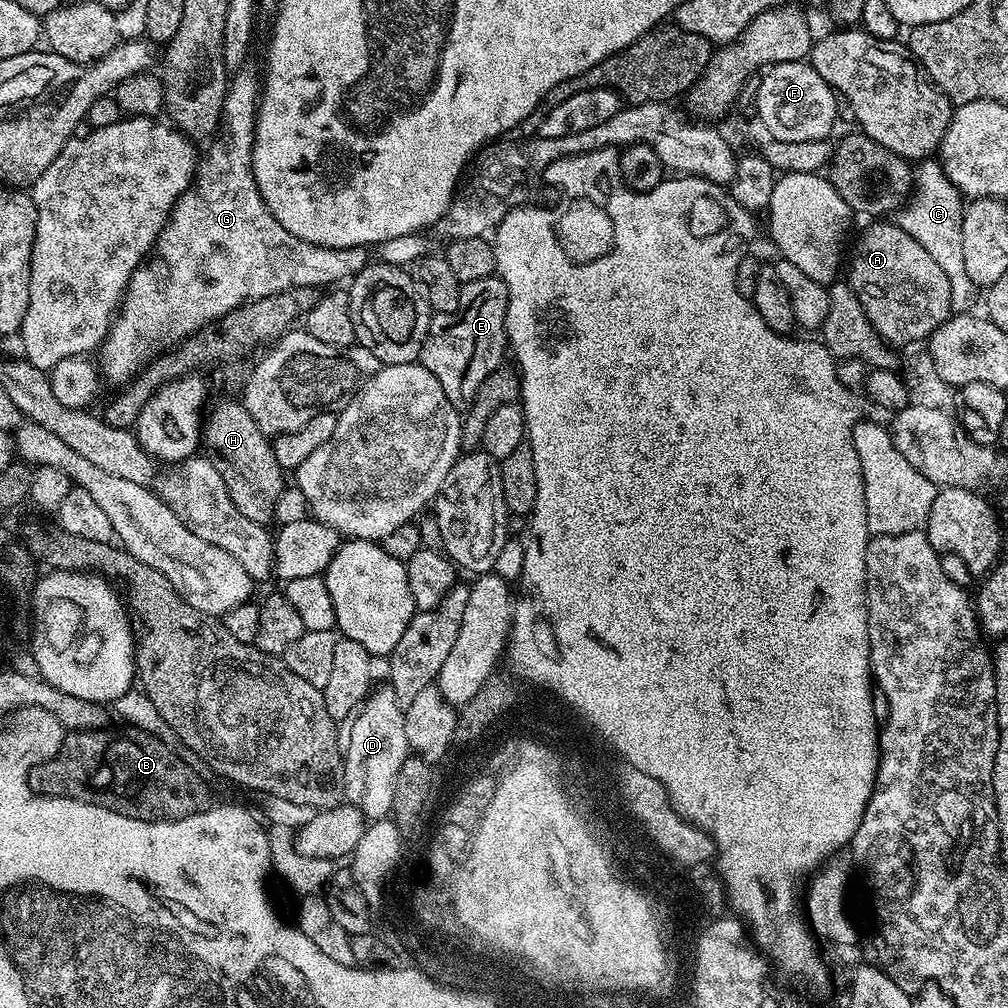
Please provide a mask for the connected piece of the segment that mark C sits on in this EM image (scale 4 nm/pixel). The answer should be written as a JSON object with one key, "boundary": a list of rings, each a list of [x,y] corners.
{"boundary":[[[928,158],[915,169],[914,191],[898,212],[900,228],[910,234],[910,238],[914,238],[914,242],[918,242],[930,254],[930,258],[938,262],[938,266],[942,266],[950,282],[952,307],[960,314],[971,309],[968,307],[971,306],[976,292],[978,293],[978,286],[972,281],[970,274],[966,274],[966,258],[962,258],[962,222],[965,207],[965,197],[944,173],[943,163]]]}

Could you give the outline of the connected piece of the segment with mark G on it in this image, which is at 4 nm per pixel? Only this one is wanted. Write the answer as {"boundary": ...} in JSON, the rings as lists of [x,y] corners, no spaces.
{"boundary":[[[244,66],[231,73],[224,99],[220,140],[213,139],[207,145],[208,157],[197,163],[191,188],[187,188],[173,206],[171,217],[160,232],[154,251],[138,266],[138,270],[134,270],[108,334],[98,349],[98,367],[103,379],[113,380],[116,386],[127,384],[153,354],[183,341],[208,324],[215,324],[227,312],[233,312],[250,300],[288,292],[291,288],[319,289],[320,284],[336,286],[339,280],[351,281],[370,263],[370,254],[365,247],[320,248],[317,244],[299,240],[284,229],[282,222],[278,222],[266,206],[252,173],[256,113],[262,90],[258,76],[249,68]]]}

